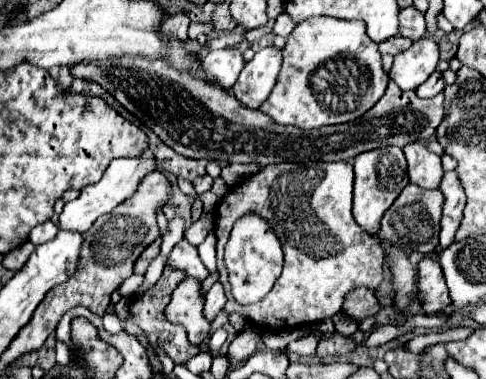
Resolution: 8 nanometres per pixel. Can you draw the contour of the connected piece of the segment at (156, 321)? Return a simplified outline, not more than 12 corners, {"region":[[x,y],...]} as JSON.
{"region":[[167,267],[129,305],[151,347],[173,363],[199,353],[185,327],[165,317],[185,271]]}

